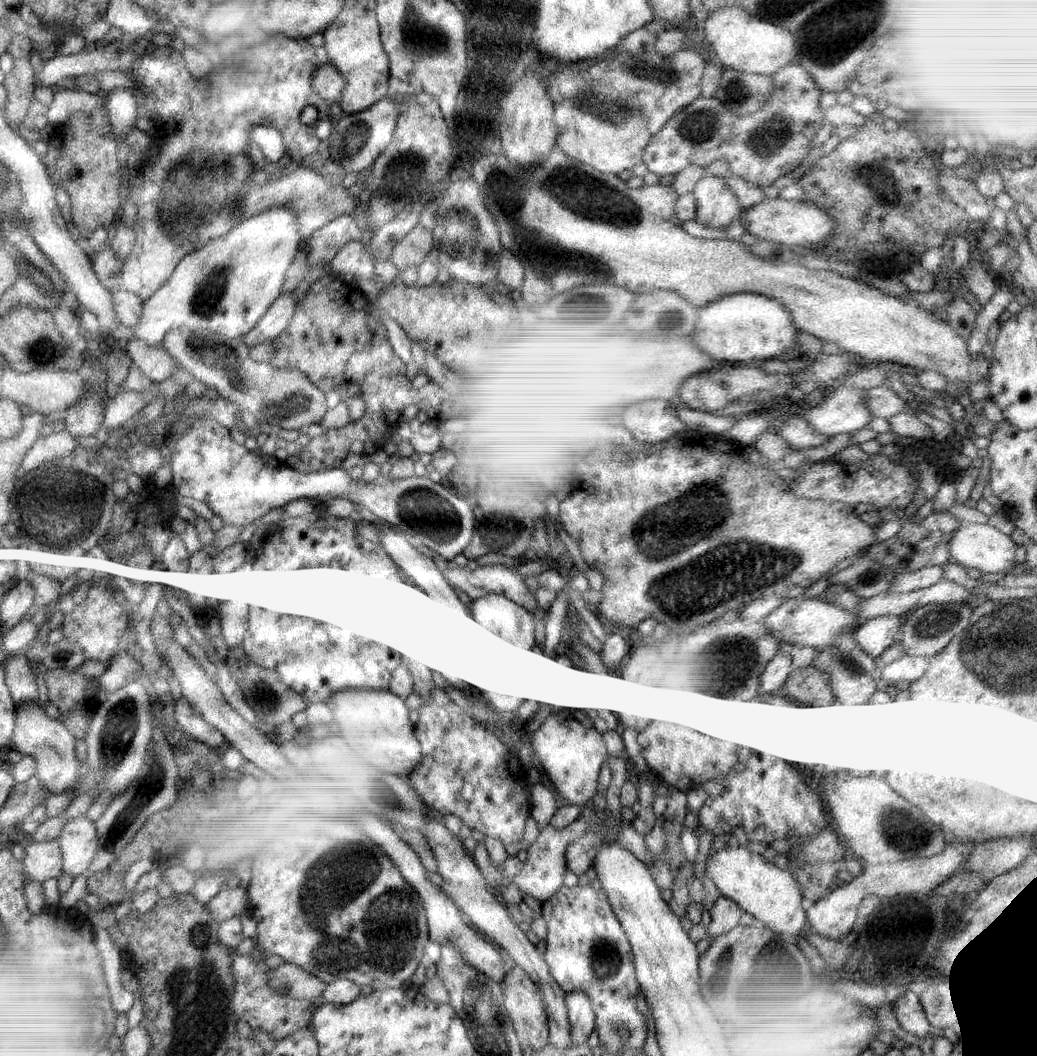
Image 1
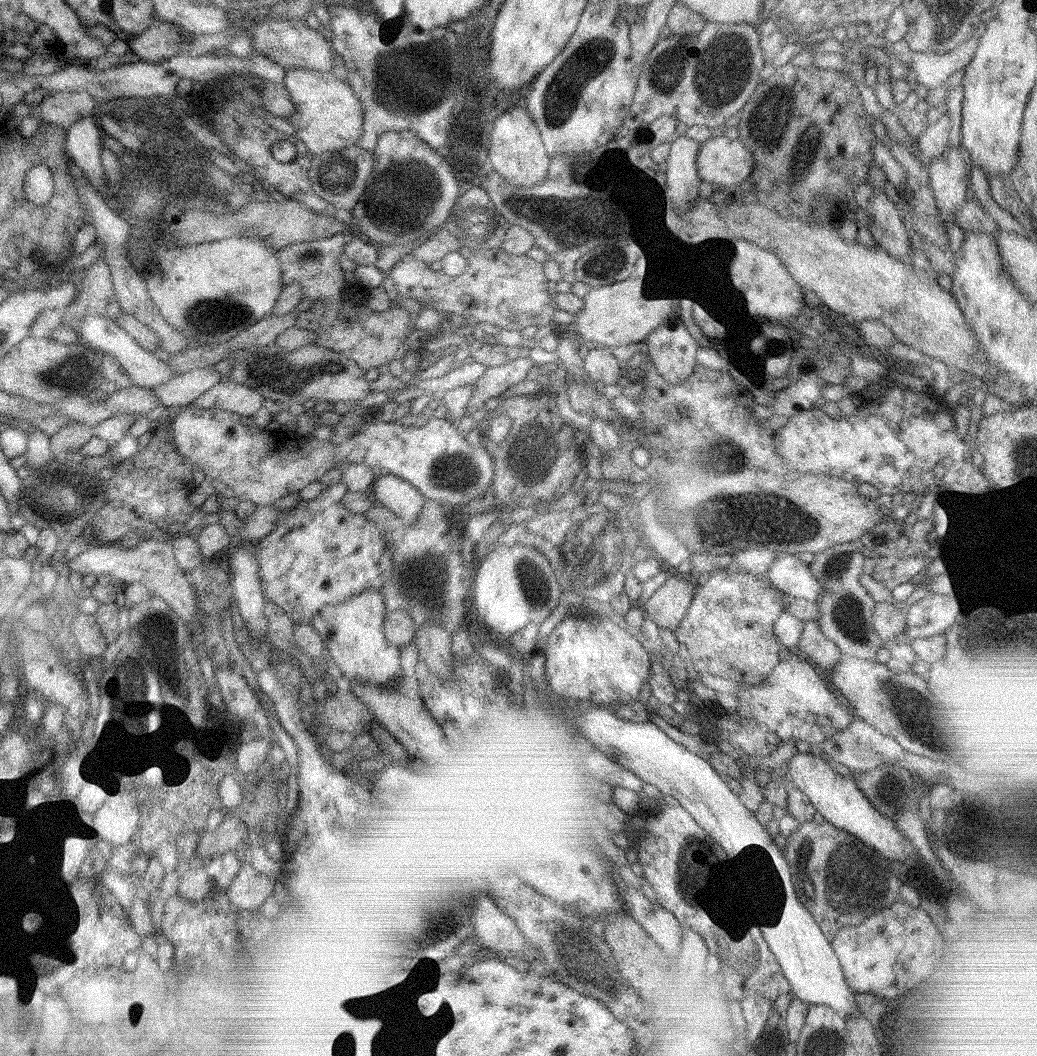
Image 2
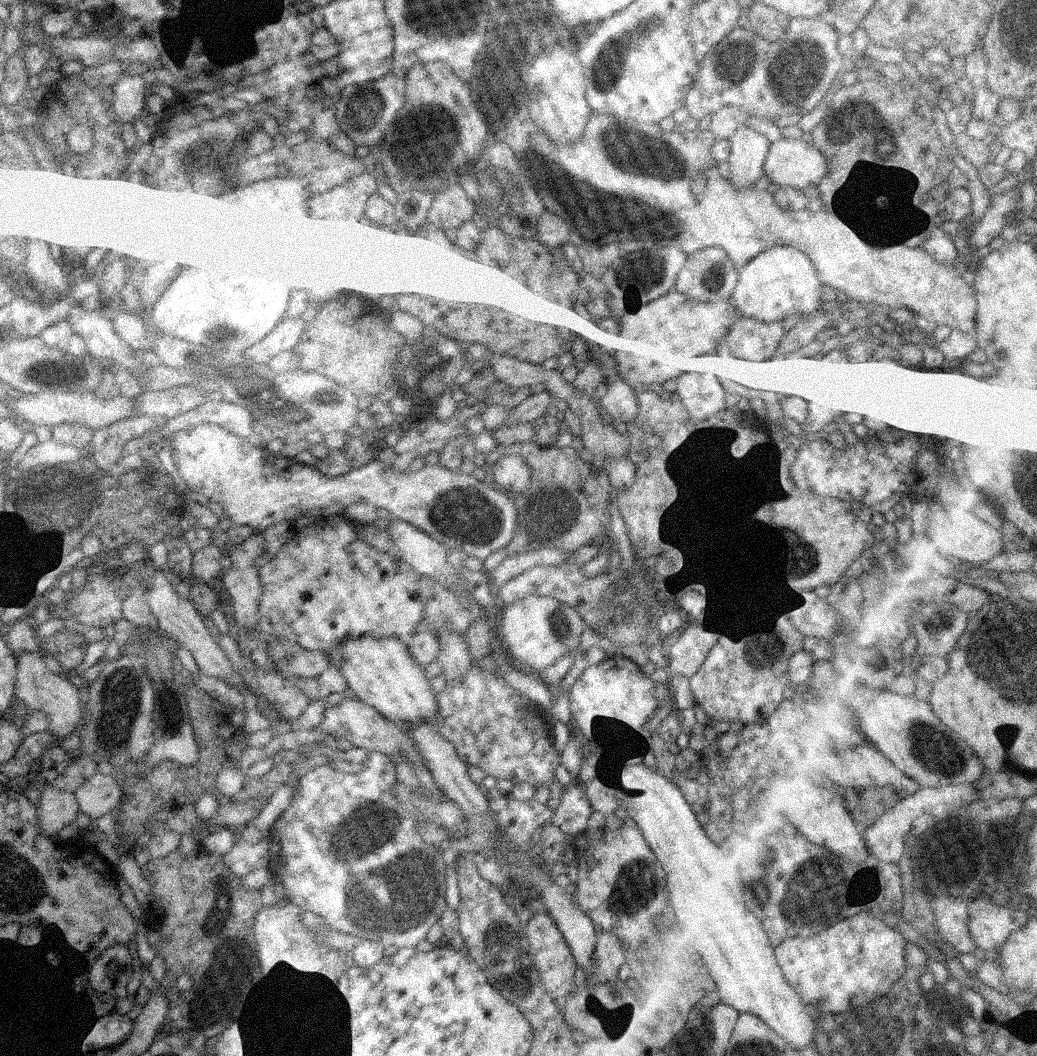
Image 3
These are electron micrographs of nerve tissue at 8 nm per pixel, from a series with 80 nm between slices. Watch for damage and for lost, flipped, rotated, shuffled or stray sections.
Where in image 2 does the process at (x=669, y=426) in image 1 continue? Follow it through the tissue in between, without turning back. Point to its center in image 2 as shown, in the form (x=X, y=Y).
(x=672, y=349)

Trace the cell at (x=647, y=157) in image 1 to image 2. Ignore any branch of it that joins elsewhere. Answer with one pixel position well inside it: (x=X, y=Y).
(x=709, y=77)

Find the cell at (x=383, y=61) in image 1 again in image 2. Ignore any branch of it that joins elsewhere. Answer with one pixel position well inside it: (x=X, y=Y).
(x=330, y=114)

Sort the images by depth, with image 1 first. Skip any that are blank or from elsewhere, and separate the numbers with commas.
1, 3, 2

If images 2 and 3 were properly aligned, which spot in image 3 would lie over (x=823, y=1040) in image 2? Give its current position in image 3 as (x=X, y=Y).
(x=750, y=1046)

